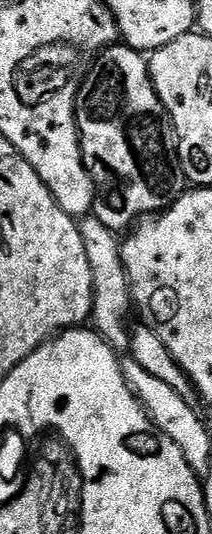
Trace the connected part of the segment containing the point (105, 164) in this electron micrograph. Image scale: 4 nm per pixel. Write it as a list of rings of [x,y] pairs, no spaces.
[[[116,43],[96,57],[77,91],[75,122],[79,128],[83,162],[95,180],[97,196],[93,215],[101,219],[105,227],[130,230],[139,218],[162,213],[187,192],[189,182],[179,162],[179,142],[175,139],[171,116],[151,81],[148,58],[140,50],[131,49],[126,43]]]

